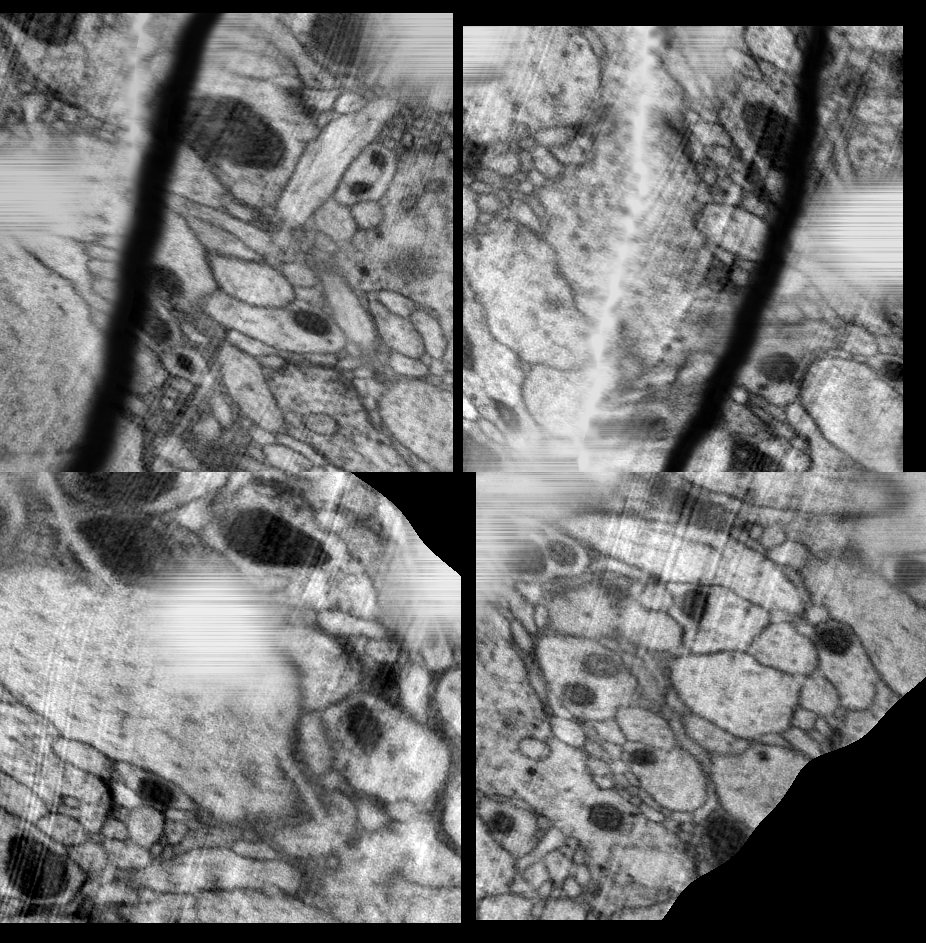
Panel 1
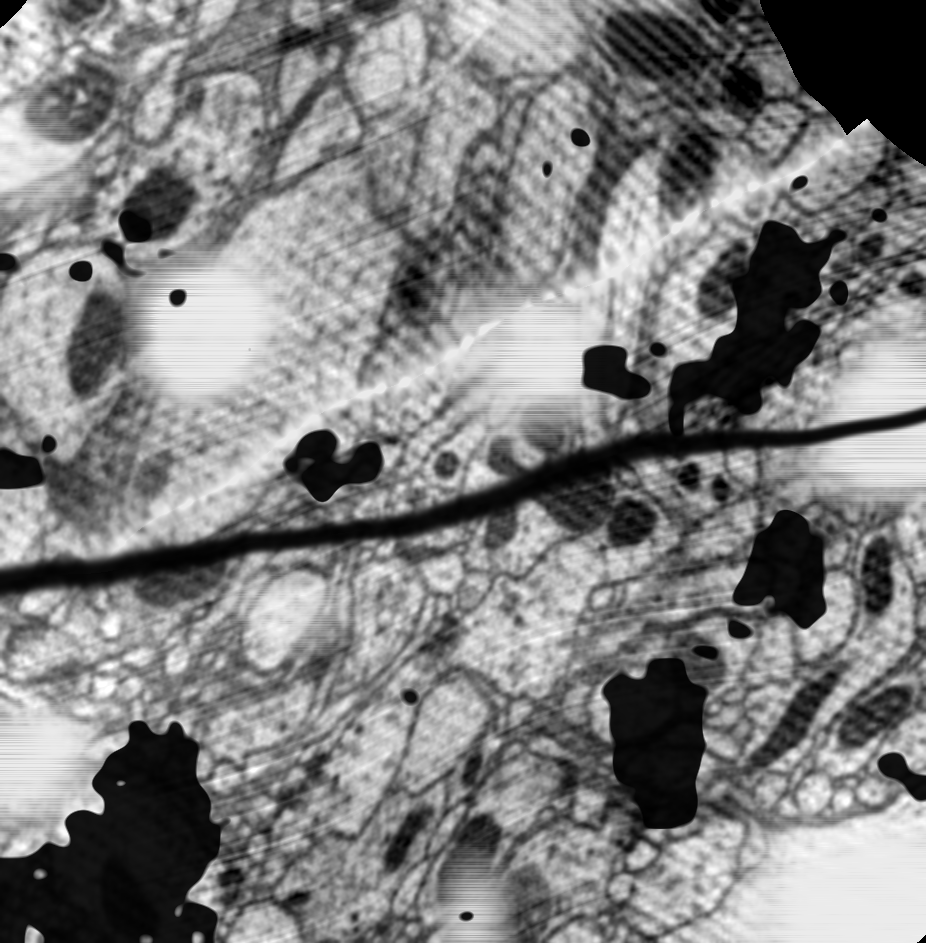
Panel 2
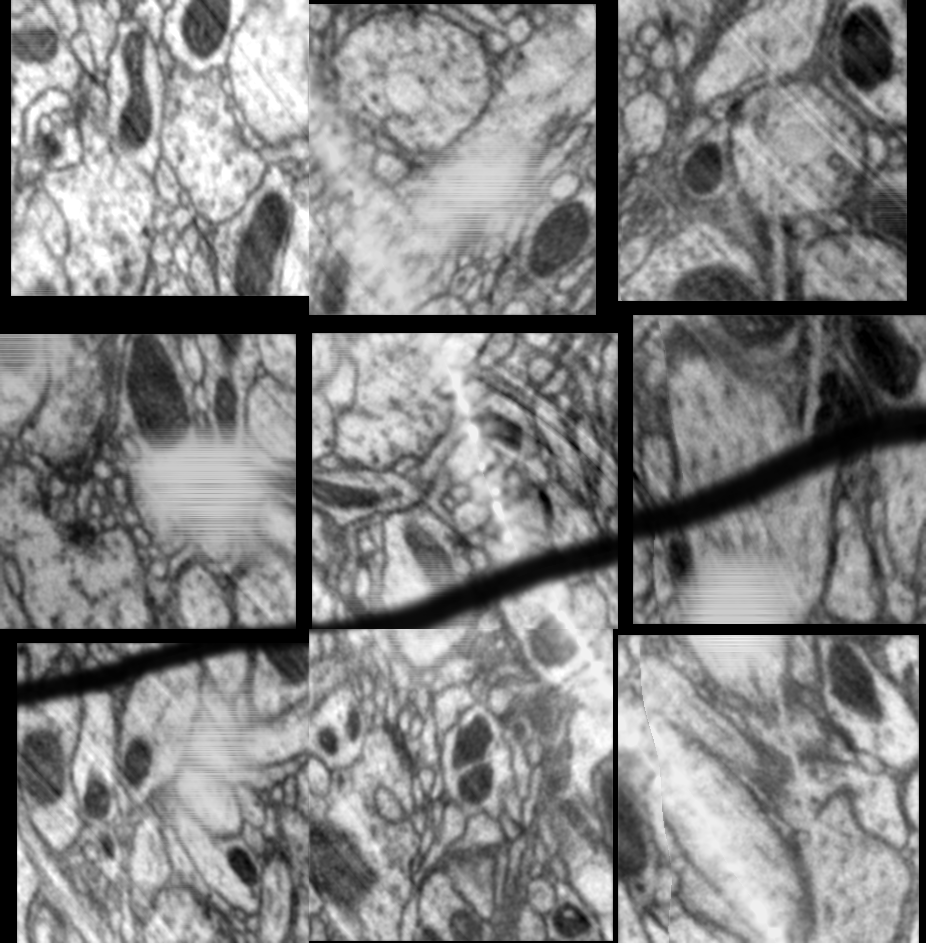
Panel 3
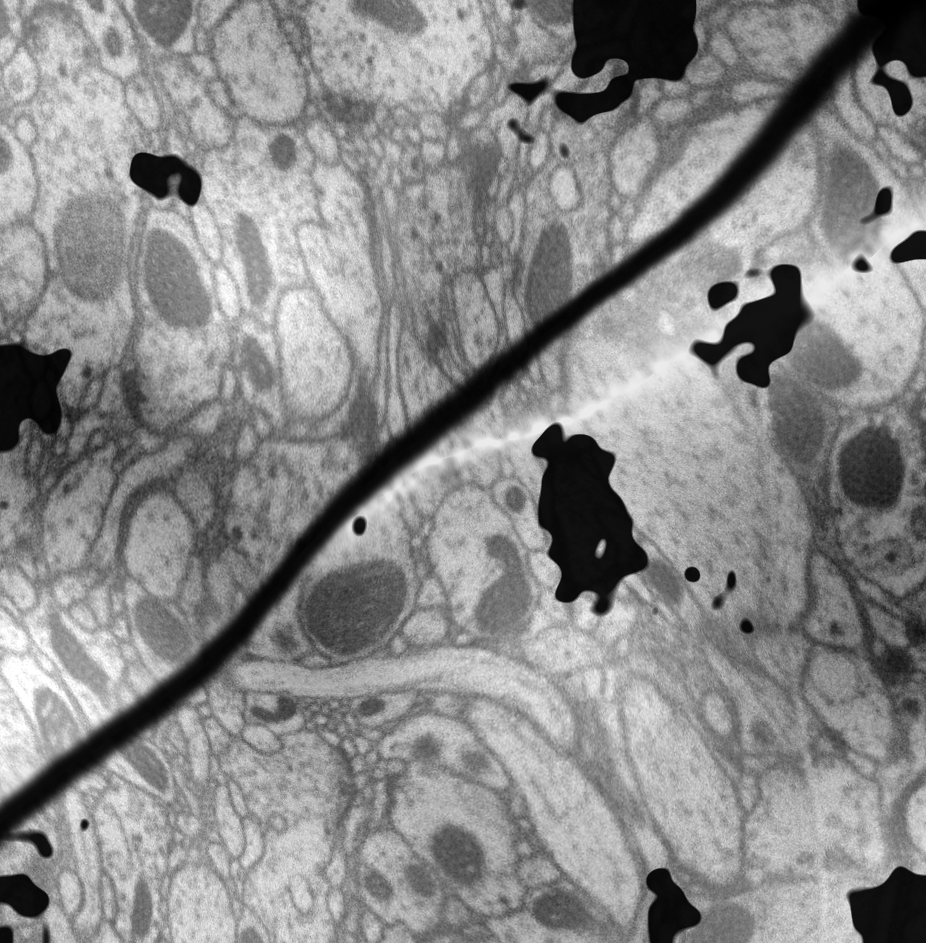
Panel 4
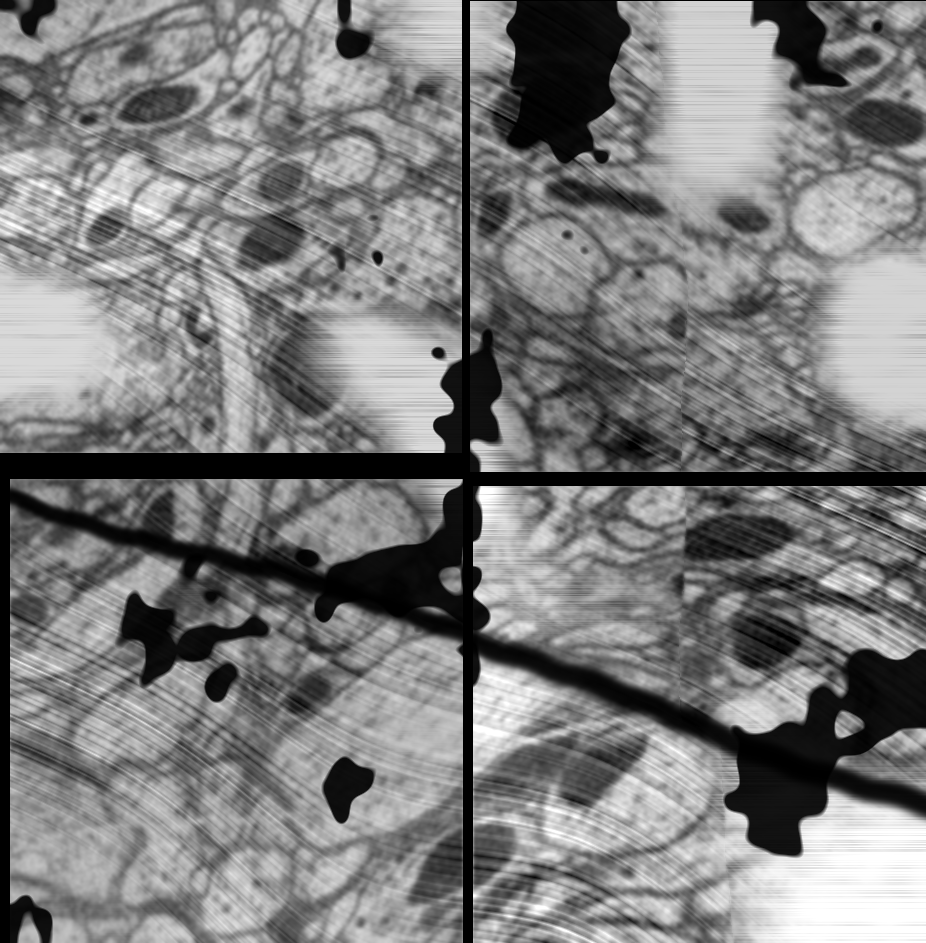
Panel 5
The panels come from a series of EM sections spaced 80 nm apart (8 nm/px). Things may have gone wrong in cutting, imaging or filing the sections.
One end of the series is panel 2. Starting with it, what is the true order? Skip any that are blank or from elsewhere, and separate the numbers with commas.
2, 4, 5, 1, 3

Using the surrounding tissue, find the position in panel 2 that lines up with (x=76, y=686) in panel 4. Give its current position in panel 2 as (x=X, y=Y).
(x=823, y=713)

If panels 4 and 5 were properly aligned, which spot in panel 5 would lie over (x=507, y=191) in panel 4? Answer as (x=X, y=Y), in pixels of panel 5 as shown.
(x=787, y=465)

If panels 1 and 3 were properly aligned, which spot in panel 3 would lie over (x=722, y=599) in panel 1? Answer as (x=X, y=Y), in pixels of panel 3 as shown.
(x=587, y=936)

